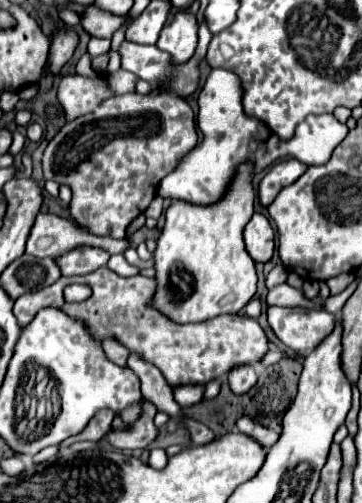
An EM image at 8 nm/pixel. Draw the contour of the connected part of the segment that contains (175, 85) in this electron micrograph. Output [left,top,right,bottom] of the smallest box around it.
[119,24,211,96]

